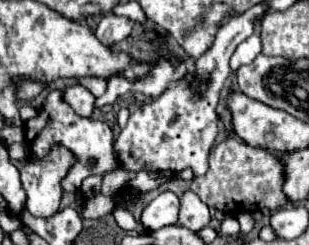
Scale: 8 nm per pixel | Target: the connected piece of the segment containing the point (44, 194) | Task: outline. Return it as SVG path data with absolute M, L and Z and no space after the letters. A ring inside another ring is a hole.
M53 147L41 161L35 159L35 155L29 157L21 169L21 181L27 191L25 209L33 217L51 217L59 211L61 179L69 171L71 163L75 163L75 159L65 147Z

